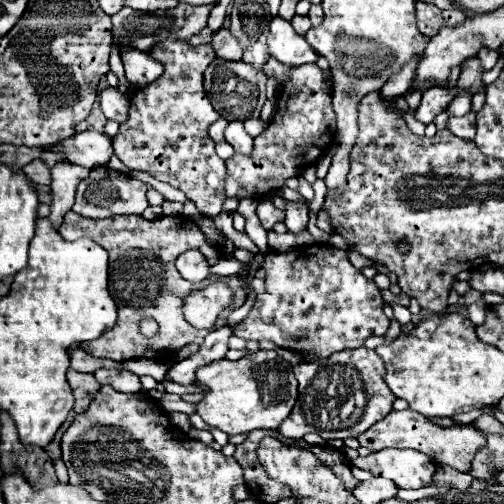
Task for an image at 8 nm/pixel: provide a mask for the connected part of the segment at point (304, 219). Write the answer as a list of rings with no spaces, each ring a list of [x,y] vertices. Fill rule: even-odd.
[[[290,202],[286,208],[286,228],[292,234],[300,234],[308,224],[308,208],[296,202]]]

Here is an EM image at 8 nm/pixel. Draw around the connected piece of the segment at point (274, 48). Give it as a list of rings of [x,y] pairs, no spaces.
[[[274,16],[270,22],[268,52],[286,66],[300,66],[318,60],[318,54],[310,48],[310,44],[296,34],[292,24],[282,16]]]

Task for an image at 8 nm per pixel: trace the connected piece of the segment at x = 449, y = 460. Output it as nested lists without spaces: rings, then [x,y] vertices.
[[[400,410],[400,412],[390,412],[388,416],[384,416],[384,420],[372,424],[366,432],[362,432],[358,436],[360,446],[374,450],[384,450],[384,448],[414,448],[424,452],[426,456],[430,456],[432,462],[436,464],[448,464],[460,472],[468,472],[472,456],[476,452],[476,448],[480,448],[480,444],[484,444],[484,434],[472,426],[452,426],[452,428],[440,428],[432,422],[428,422],[428,418],[424,418],[418,412],[408,410]]]

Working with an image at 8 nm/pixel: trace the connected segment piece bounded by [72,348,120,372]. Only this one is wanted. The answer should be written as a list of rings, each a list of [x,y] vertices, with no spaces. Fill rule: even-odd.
[[[76,348],[76,350],[74,350],[74,362],[72,362],[72,368],[78,370],[78,372],[96,372],[98,368],[120,368],[120,362],[94,358],[94,356],[86,354],[84,350]]]

